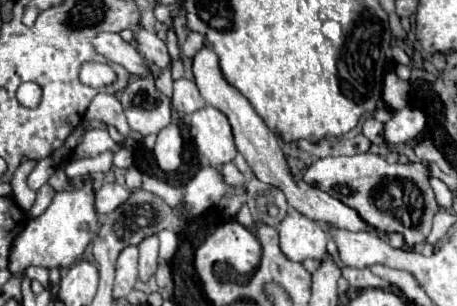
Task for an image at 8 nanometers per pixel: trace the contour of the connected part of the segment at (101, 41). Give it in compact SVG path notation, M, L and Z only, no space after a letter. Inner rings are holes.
M103 32L103 34L95 34L93 38L93 46L99 54L103 54L107 60L121 64L129 74L135 76L145 76L147 72L147 64L143 60L143 56L137 52L137 48L129 42L125 42L119 34L115 32Z

